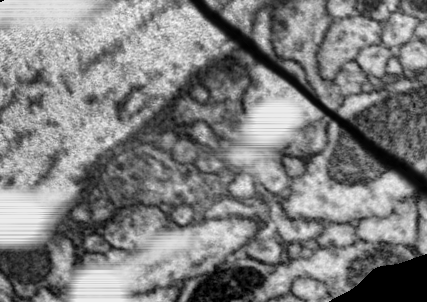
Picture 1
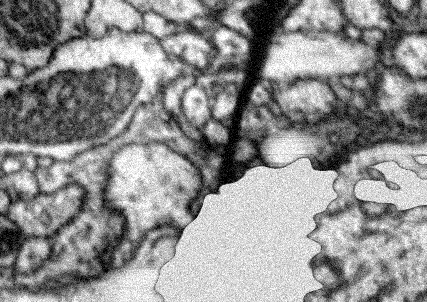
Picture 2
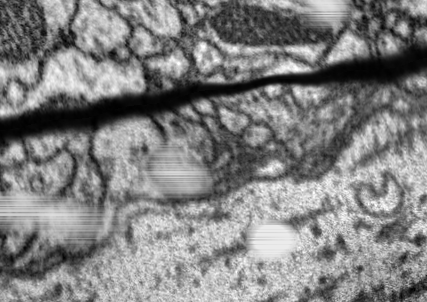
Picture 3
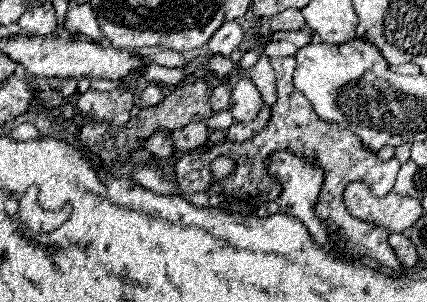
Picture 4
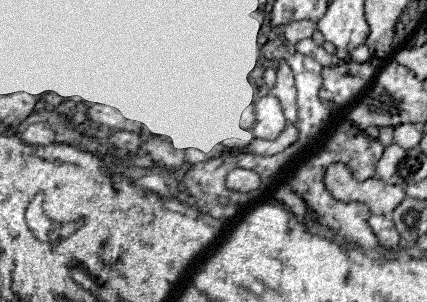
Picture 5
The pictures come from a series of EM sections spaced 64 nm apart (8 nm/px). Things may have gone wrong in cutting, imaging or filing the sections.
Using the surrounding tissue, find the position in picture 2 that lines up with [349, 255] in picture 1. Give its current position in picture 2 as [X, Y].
[154, 1]

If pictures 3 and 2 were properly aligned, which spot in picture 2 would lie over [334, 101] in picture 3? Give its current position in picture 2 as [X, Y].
[327, 122]

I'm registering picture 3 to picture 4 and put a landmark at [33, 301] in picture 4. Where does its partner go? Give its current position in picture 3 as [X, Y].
[389, 281]

